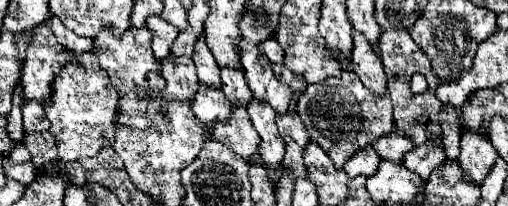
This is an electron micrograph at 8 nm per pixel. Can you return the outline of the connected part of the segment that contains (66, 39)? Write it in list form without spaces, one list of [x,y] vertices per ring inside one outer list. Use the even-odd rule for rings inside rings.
[[[58,17],[48,19],[44,25],[50,27],[50,31],[56,36],[58,43],[64,45],[66,49],[70,49],[70,51],[74,51],[74,53],[92,51],[92,41],[90,41],[90,39],[84,39],[84,37],[78,37],[78,35],[74,35],[70,29],[62,27],[62,23],[60,23]],[[56,25],[60,25],[60,27],[56,27]]]

